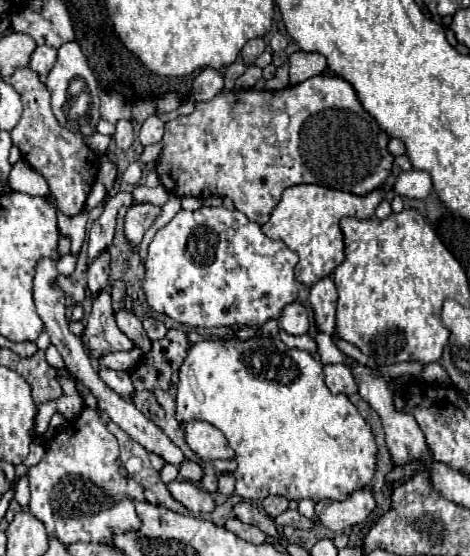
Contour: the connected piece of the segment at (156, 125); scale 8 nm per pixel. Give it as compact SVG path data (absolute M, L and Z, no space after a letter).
M156 115L148 117L140 129L140 143L146 147L146 145L154 145L154 143L160 143L164 137L164 121L158 119Z

